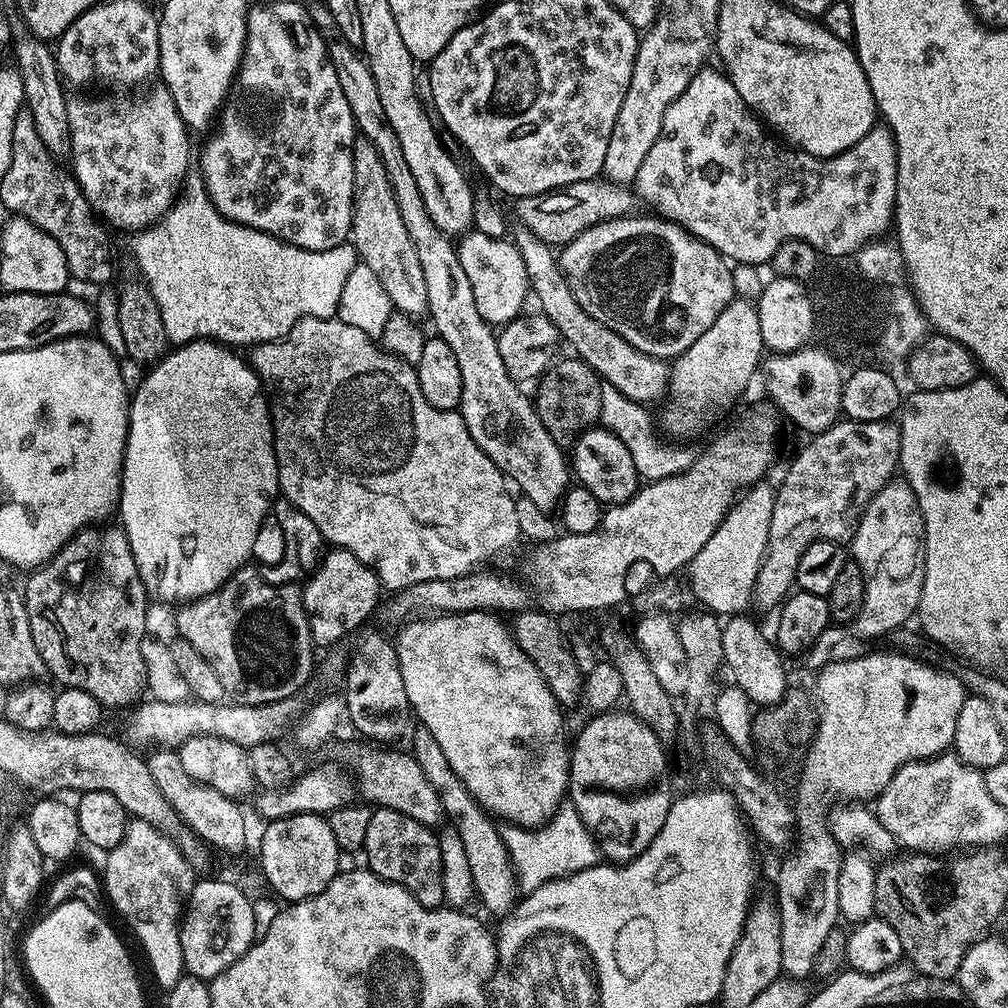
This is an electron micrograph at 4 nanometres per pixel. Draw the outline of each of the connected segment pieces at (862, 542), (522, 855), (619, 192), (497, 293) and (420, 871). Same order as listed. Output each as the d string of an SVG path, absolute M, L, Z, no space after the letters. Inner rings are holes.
M900 482L897 488L883 488L866 506L856 534L850 541L850 556L863 575L872 564L880 564L884 556L916 556L916 560L924 560L924 523L916 496L907 483Z
M561 806L556 809L548 820L535 828L523 828L519 824L505 823L500 828L502 842L506 842L506 850L512 859L512 867L516 869L518 888L521 893L527 894L538 890L546 882L581 872L584 868L593 868L598 863L598 845L596 837L584 825L578 810L571 806Z
M607 178L583 180L569 184L566 190L519 197L515 201L516 214L520 218L519 223L532 234L538 234L542 242L563 246L578 238L578 234L582 234L590 226L629 215L633 211L632 196L634 198L633 189L626 184L615 184Z
M470 230L461 237L456 257L460 260L462 270L466 270L466 278L470 278L470 290L474 290L478 314L482 314L486 323L505 326L521 315L523 308L520 307L523 306L524 299L529 299L530 289L526 262L522 262L522 254L518 254L511 239L499 240L490 238L490 234Z
M376 808L366 830L362 852L368 855L366 864L375 876L402 885L423 908L438 908L444 904L440 842L433 829L414 822L414 818L406 818L406 814L398 810Z

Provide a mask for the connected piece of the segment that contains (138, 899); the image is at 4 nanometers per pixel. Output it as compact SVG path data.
M132 818L122 834L122 842L114 846L108 853L108 861L104 864L102 888L112 899L112 904L124 915L126 923L132 927L134 935L140 939L144 947L144 956L148 959L148 968L152 976L164 990L172 988L181 976L185 975L184 959L182 958L182 942L180 941L180 922L188 903L188 896L198 879L194 874L193 865L176 848L176 843L169 836L163 836L154 826Z

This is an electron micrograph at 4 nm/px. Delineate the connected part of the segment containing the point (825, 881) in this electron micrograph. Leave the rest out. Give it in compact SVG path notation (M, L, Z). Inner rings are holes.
M821 830L817 836L808 836L804 841L799 841L798 847L786 860L780 864L780 873L776 876L776 904L778 919L780 922L780 937L782 938L782 966L781 973L793 981L800 982L811 977L814 960L822 942L826 936L837 927L841 919L838 910L838 874L840 873L840 861L842 859L842 848L837 844L827 831Z

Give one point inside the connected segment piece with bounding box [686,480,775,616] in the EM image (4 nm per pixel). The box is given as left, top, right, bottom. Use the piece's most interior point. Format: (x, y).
(722, 576)

